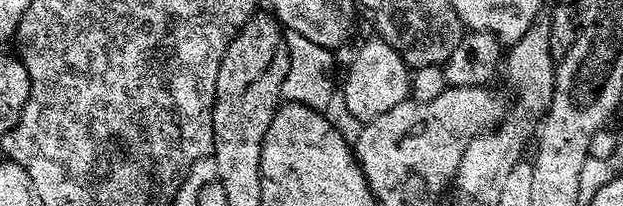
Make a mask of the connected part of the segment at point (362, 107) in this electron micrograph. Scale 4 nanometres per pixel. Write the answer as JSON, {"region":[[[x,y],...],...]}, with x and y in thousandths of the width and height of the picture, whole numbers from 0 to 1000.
{"region":[[[596,170],[571,248],[557,335],[557,379],[551,393],[551,510],[559,558],[571,568],[576,597],[597,587],[605,558],[618,558],[624,519],[637,519],[637,500],[655,485],[660,383],[657,320],[647,301],[640,252],[613,180]]]}

